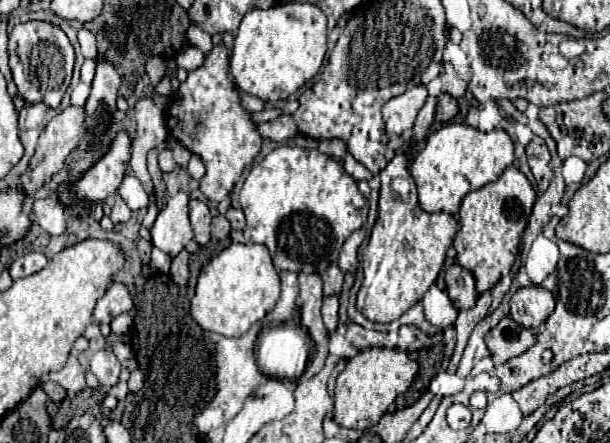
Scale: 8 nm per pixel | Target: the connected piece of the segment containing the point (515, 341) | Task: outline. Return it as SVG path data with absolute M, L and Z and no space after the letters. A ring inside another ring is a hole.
M504 317L494 329L486 335L486 345L492 353L494 365L502 365L512 357L522 355L526 349L530 349L536 343L536 337L532 331L520 327L510 317Z

